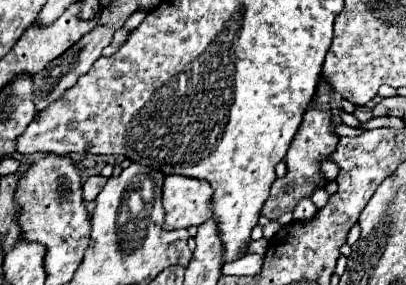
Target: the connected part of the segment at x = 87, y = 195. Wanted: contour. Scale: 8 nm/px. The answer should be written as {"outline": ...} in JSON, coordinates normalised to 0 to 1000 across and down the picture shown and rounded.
{"outline":[[[222,618],[212,639],[207,639],[207,653],[202,653],[202,667],[207,667],[207,702],[232,702],[236,695],[236,681],[246,674],[246,660],[256,653],[256,639],[261,639],[261,625],[256,618]]]}

